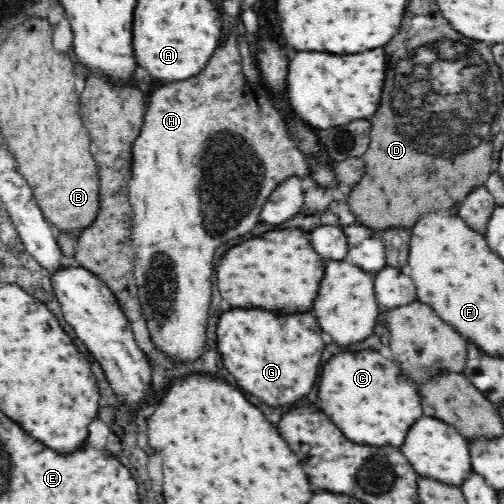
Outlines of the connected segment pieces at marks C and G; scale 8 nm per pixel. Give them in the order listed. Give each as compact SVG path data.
M378 352L338 354L322 368L320 410L340 428L340 432L360 446L402 446L412 424L422 418L420 396L398 372L394 362Z
M230 310L218 322L218 348L236 384L272 408L308 396L318 380L324 342L312 314L272 316L266 310Z

